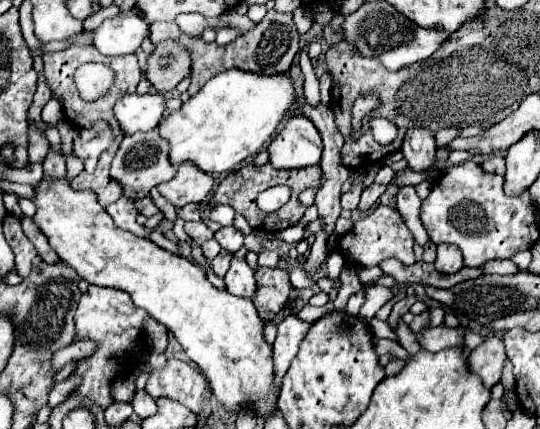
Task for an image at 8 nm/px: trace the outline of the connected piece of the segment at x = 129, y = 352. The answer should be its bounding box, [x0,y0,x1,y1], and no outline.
[72,286,148,410]

